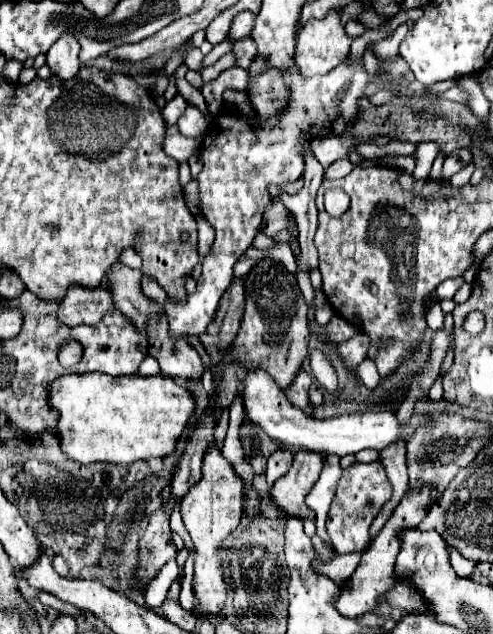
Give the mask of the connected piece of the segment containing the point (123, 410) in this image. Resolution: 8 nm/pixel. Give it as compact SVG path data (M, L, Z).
M83 373L83 375L61 375L61 379L55 379L49 387L47 403L51 411L55 411L57 427L55 435L59 439L61 451L81 463L89 465L95 461L105 463L133 463L149 457L165 457L171 453L185 431L187 421L193 417L193 399L185 387L181 387L173 377L155 375L155 377L141 377L141 375L121 375L111 377L103 373Z

